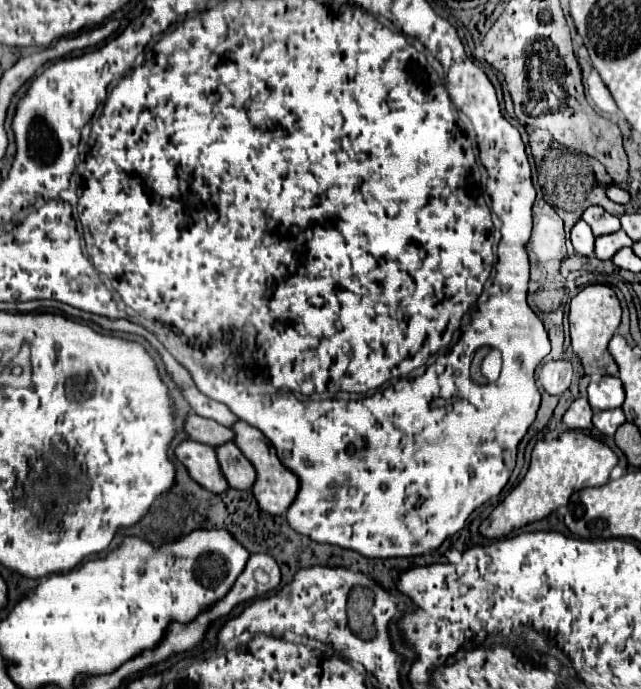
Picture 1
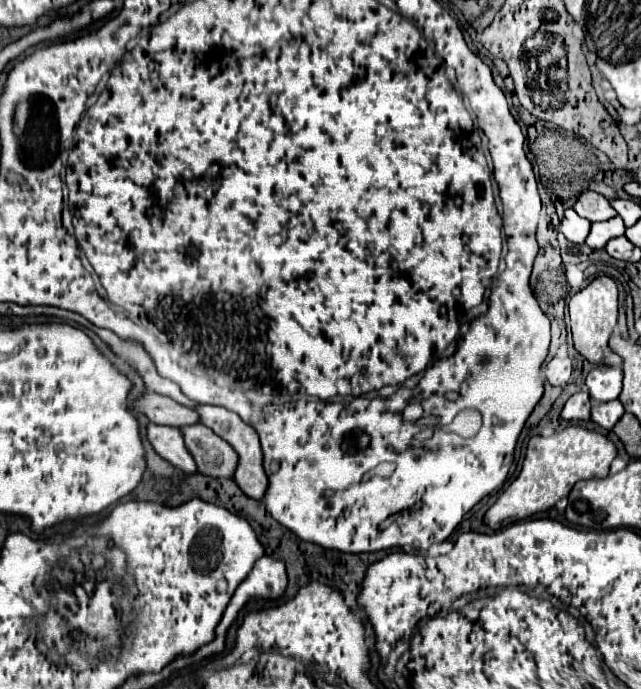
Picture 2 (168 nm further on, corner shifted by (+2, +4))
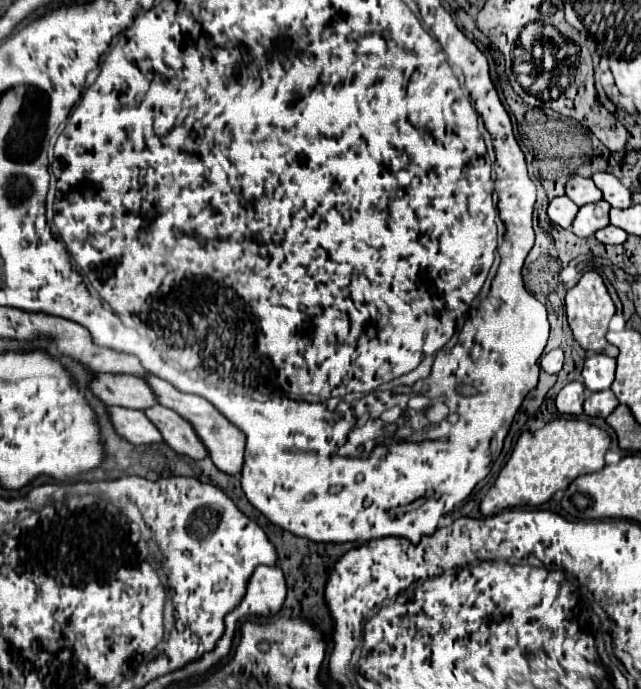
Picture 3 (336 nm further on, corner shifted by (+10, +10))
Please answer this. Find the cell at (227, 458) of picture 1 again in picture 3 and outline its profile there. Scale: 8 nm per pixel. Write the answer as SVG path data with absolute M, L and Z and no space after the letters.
M163 405L147 407L143 413L161 431L165 443L173 445L173 449L177 449L177 453L189 455L193 459L207 457L207 449L205 449L205 445L201 445L199 437L193 433L193 427L189 425L189 421L185 421L183 417L179 417L177 413L173 413L171 409L167 409Z

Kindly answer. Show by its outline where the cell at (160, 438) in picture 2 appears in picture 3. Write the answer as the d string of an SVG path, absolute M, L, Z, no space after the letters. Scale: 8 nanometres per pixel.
M107 407L107 413L115 433L121 433L121 437L133 441L133 445L143 445L163 439L159 429L155 429L155 425L145 417L143 411L127 407Z

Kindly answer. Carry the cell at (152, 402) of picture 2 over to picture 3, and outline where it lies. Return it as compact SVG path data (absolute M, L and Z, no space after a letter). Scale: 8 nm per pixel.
M93 373L93 381L89 383L89 389L105 405L121 405L143 411L149 405L157 403L149 385L137 375Z

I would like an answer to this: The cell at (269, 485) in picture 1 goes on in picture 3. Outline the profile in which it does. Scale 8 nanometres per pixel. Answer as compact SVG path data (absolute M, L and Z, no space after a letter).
M149 373L149 377L145 375L143 379L149 383L151 391L157 395L157 401L159 401L163 407L169 407L169 409L177 411L183 419L187 419L187 421L193 425L197 437L201 439L201 443L203 443L205 449L209 451L209 457L211 457L211 461L217 465L217 469L221 469L223 473L233 473L233 475L237 475L237 473L241 471L245 441L243 441L243 433L241 433L233 423L229 423L221 413L217 413L217 409L213 409L213 405L211 405L209 401L205 401L205 399L199 397L199 395L181 393L181 391L177 391L169 381L163 381L163 379L159 379L157 375L151 375L151 373Z

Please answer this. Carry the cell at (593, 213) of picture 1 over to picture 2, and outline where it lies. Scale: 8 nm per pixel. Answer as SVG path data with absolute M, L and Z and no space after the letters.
M585 191L585 193L577 199L577 203L575 203L573 209L575 209L581 217L589 219L591 223L607 221L607 219L611 219L611 217L617 215L615 209L611 207L611 203L609 203L603 195L599 195L599 193L595 193L595 191Z

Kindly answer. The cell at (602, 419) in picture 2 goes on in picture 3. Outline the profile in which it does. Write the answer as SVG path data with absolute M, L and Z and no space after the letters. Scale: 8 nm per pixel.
M607 389L607 391L591 393L583 403L583 411L589 417L607 417L617 405L619 405L617 397L613 395L611 389Z

